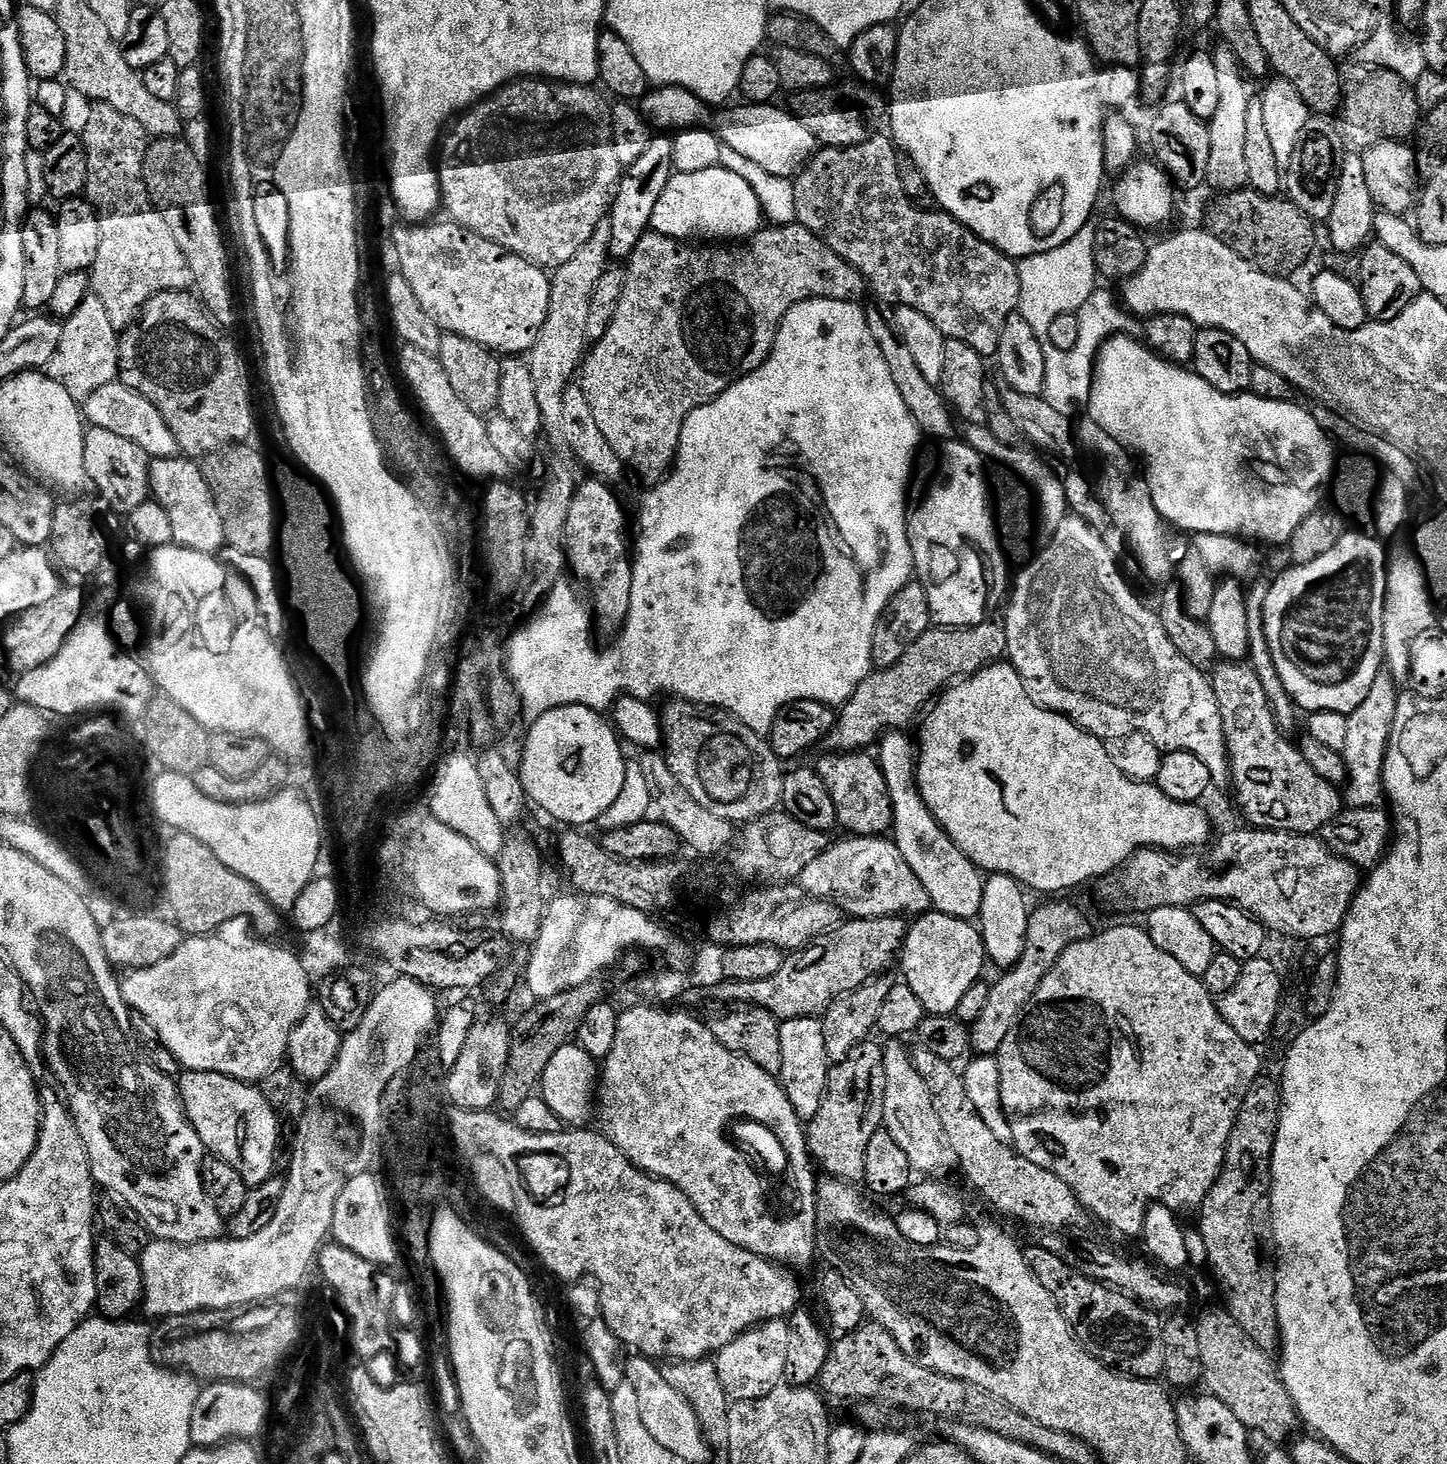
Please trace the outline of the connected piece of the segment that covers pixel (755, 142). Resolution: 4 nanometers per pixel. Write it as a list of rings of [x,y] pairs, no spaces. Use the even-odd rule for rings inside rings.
[[[775,103],[750,104],[744,108],[736,108],[733,112],[724,112],[720,116],[718,135],[723,147],[742,154],[742,158],[750,158],[757,166],[762,166],[766,174],[795,177],[804,165],[816,155],[818,142],[806,126],[791,111],[776,108]]]

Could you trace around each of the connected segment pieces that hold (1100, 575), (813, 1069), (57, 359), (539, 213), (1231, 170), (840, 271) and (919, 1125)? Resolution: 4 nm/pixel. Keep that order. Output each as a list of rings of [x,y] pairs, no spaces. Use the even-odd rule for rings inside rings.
[[[1106,544],[1100,548],[1104,552],[1104,572],[1040,572],[1040,568],[1024,566],[1020,572],[1020,577],[1015,577],[1014,587],[1010,592],[1010,599],[1007,601],[1006,609],[1008,613],[1002,617],[1002,625],[1008,643],[1007,659],[1018,670],[1030,698],[1040,707],[1048,708],[1060,716],[1072,720],[1080,728],[1084,728],[1091,736],[1098,737],[1099,740],[1107,742],[1110,738],[1122,738],[1131,732],[1144,732],[1158,745],[1161,750],[1168,752],[1189,752],[1202,762],[1213,772],[1219,773],[1220,767],[1225,767],[1228,755],[1228,743],[1224,737],[1224,727],[1222,726],[1222,710],[1216,701],[1216,695],[1212,689],[1211,679],[1199,667],[1190,663],[1183,653],[1177,650],[1167,637],[1166,630],[1163,629],[1159,615],[1152,612],[1146,605],[1140,604],[1138,597],[1132,593],[1130,585],[1124,581],[1124,576],[1120,573],[1120,568],[1116,565],[1117,553]]]
[[[815,1016],[785,1020],[780,1026],[780,1041],[782,1066],[778,1079],[784,1088],[786,1098],[790,1098],[790,1106],[794,1106],[794,1114],[801,1122],[810,1121],[814,1118],[814,1114],[818,1114],[822,1104],[830,1067],[823,1023]]]
[[[89,294],[85,297],[74,310],[74,314],[70,314],[63,321],[58,350],[50,365],[50,374],[59,384],[66,386],[66,390],[70,390],[70,394],[78,402],[88,400],[90,394],[94,394],[94,390],[102,390],[102,386],[117,383],[120,375],[120,337],[117,328],[110,326],[106,306],[102,306],[102,302],[96,296]]]
[[[521,78],[463,113],[451,125],[452,133],[443,137],[438,152],[442,208],[452,215],[451,223],[545,270],[570,262],[611,213],[622,175],[612,145],[612,110],[596,90],[547,78]]]
[[[1220,46],[1212,52],[1214,70],[1218,70],[1219,96],[1218,114],[1208,121],[1210,130],[1210,170],[1207,183],[1220,188],[1221,193],[1235,192],[1249,187],[1248,171],[1246,170],[1246,114],[1250,114],[1250,101],[1253,93],[1248,93],[1249,77],[1240,67],[1240,59],[1234,50]]]
[[[791,223],[783,226],[764,226],[760,231],[748,237],[743,242],[732,242],[727,246],[697,246],[692,242],[675,240],[669,236],[663,236],[654,231],[647,231],[644,237],[634,246],[631,256],[626,261],[624,273],[624,289],[622,298],[618,302],[618,310],[614,314],[614,322],[602,338],[591,345],[590,351],[582,360],[582,367],[578,372],[578,383],[580,389],[586,396],[586,402],[590,406],[590,414],[594,414],[594,422],[598,422],[598,430],[602,430],[602,438],[614,450],[618,458],[624,460],[629,469],[641,472],[644,476],[656,476],[660,478],[671,469],[676,450],[680,445],[680,434],[684,419],[692,413],[695,408],[701,408],[703,404],[710,403],[716,397],[728,389],[736,380],[750,375],[772,352],[776,341],[776,335],[784,315],[803,300],[851,300],[859,301],[860,295],[866,292],[866,281],[864,276],[850,262],[843,260],[830,246],[826,246],[801,224]]]
[[[892,1042],[884,1048],[884,1115],[883,1127],[902,1146],[902,1154],[906,1154],[909,1163],[917,1173],[932,1174],[946,1156],[946,1141],[942,1122],[938,1122],[938,1114],[934,1104],[930,1102],[930,1092],[926,1090],[926,1082],[912,1065],[909,1049],[899,1048],[899,1043]]]

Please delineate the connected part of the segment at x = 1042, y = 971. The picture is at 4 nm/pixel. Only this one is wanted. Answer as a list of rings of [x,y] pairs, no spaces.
[[[1052,898],[1049,904],[1044,904],[1041,908],[1033,907],[1028,917],[1026,926],[1026,946],[1022,950],[1022,958],[1013,968],[1007,969],[1004,976],[995,985],[988,989],[986,1006],[982,1009],[982,1014],[971,1024],[972,1033],[971,1051],[981,1056],[991,1056],[1002,1046],[1006,1034],[1010,1034],[1010,1026],[1024,1011],[1024,1007],[1030,1002],[1034,990],[1046,978],[1046,974],[1058,962],[1058,958],[1074,942],[1087,940],[1093,935],[1094,927],[1088,921],[1088,916],[1076,904],[1064,900],[1068,898]]]

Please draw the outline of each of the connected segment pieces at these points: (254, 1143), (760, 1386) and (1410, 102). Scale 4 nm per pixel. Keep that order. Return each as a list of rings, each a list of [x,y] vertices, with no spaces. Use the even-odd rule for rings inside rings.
[[[184,1070],[181,1073],[178,1076],[180,1101],[205,1149],[220,1160],[230,1162],[230,1166],[242,1174],[249,1189],[269,1180],[277,1171],[275,1156],[282,1125],[277,1109],[263,1097],[259,1087],[217,1072]]]
[[[767,1320],[764,1324],[758,1324],[754,1328],[749,1328],[748,1331],[734,1338],[723,1350],[715,1353],[714,1363],[718,1372],[718,1382],[722,1382],[722,1390],[726,1390],[728,1397],[736,1402],[757,1400],[766,1394],[770,1394],[770,1390],[780,1387],[784,1380],[784,1371],[786,1370],[785,1331],[786,1324],[784,1320]]]
[[[1353,63],[1349,72],[1342,76],[1342,131],[1356,146],[1377,144],[1383,140],[1409,139],[1412,131],[1422,124],[1422,109],[1416,97],[1415,87],[1394,70],[1375,68]]]

